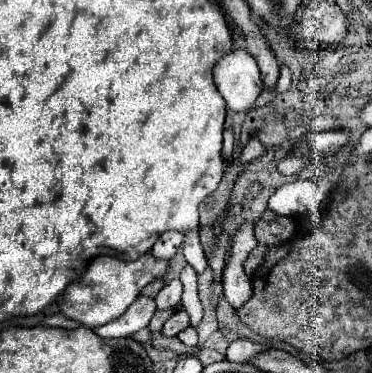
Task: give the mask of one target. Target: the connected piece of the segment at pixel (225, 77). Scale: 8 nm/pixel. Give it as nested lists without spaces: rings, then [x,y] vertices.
[[[235,49],[215,65],[215,85],[229,111],[247,113],[263,91],[261,71],[245,49]]]

